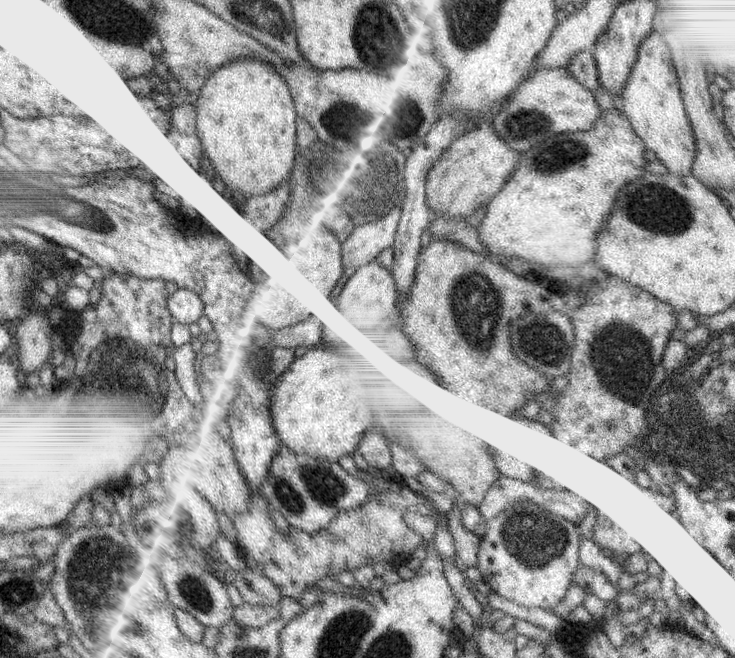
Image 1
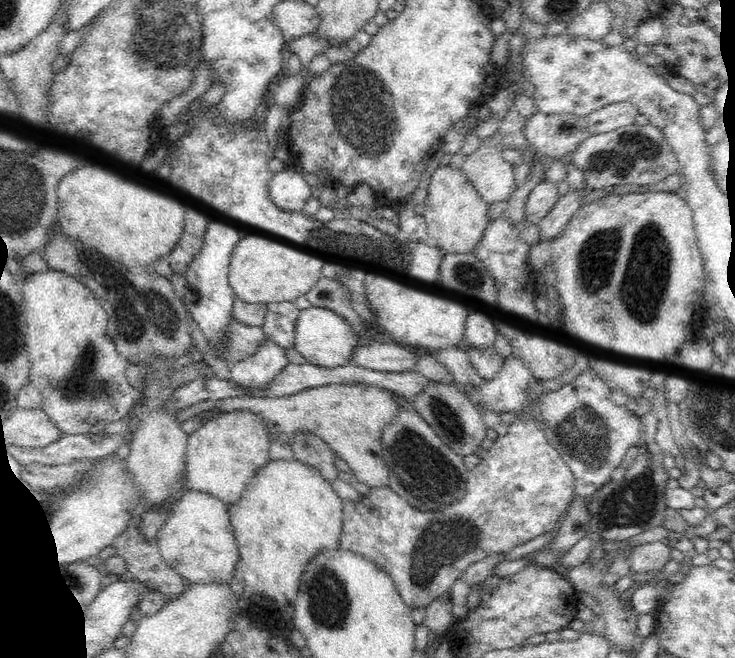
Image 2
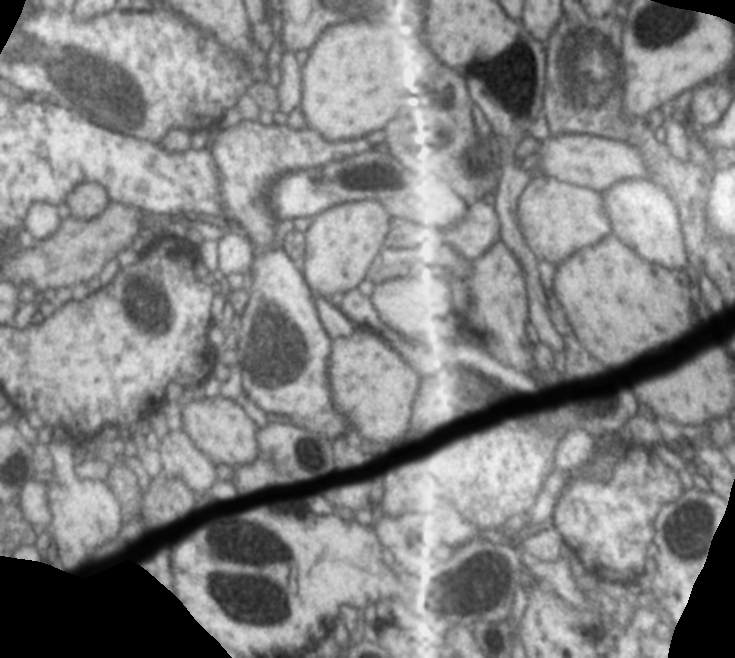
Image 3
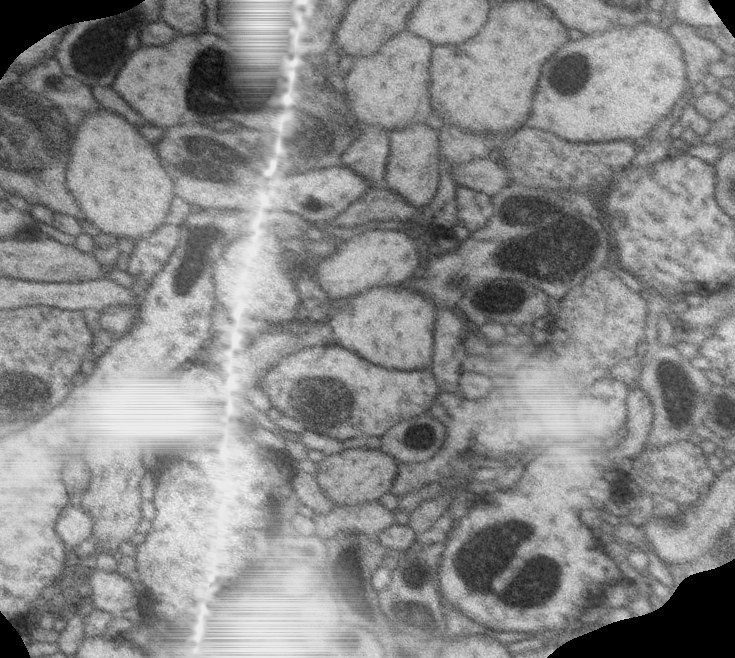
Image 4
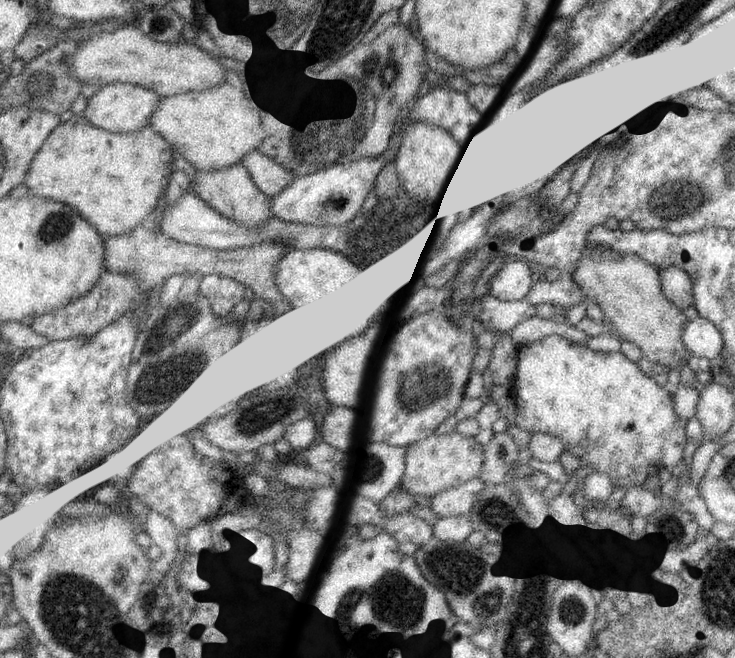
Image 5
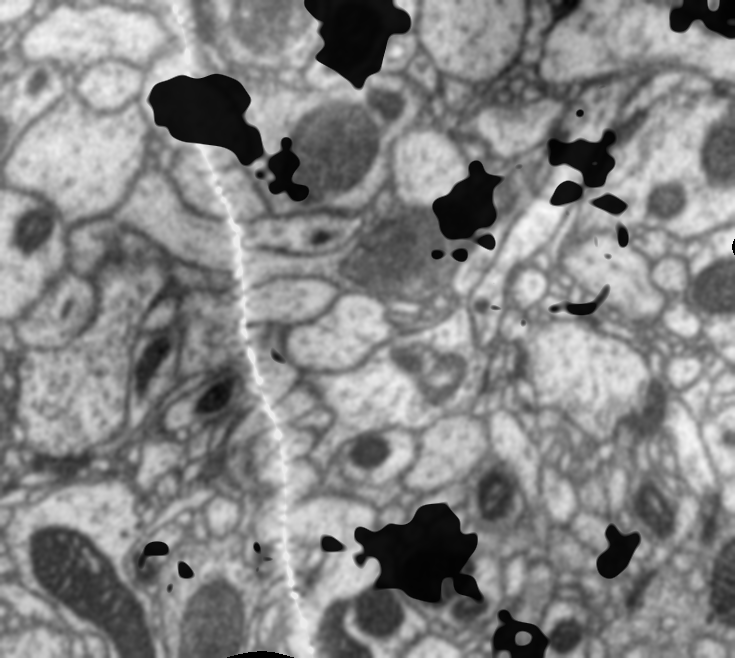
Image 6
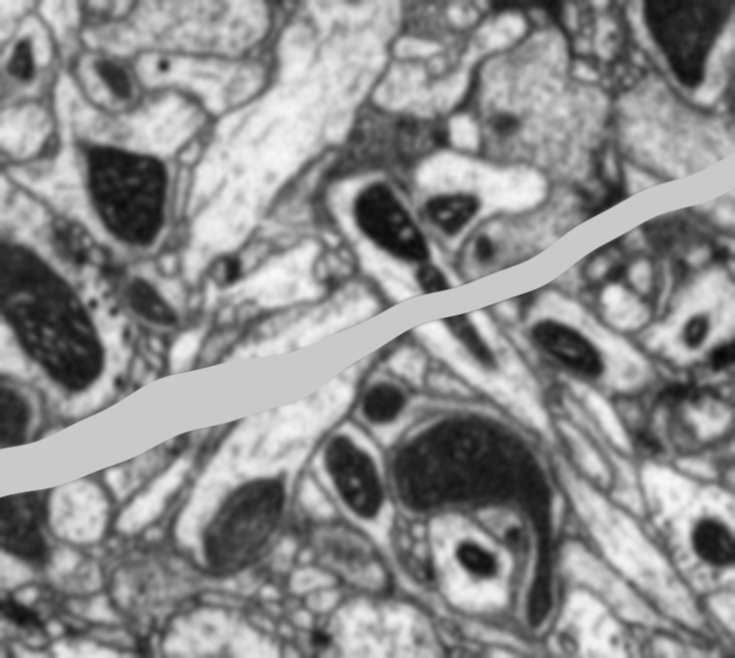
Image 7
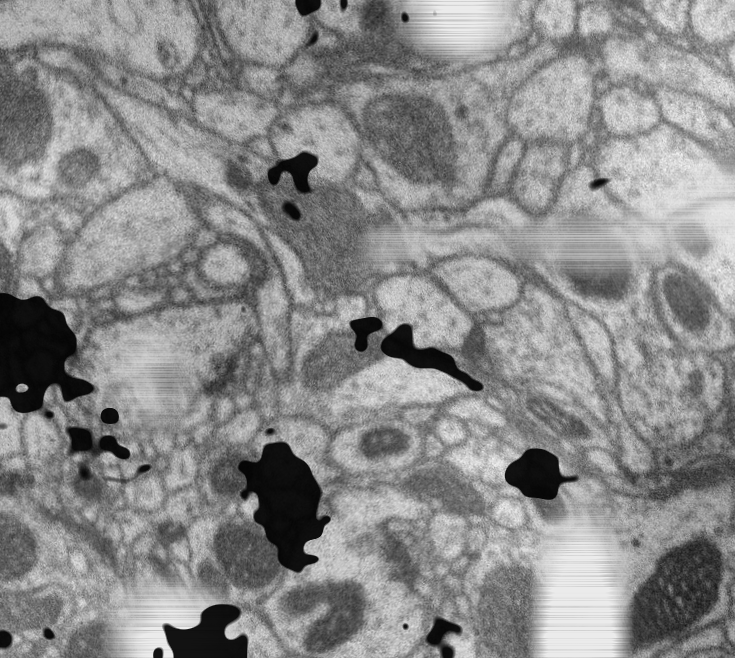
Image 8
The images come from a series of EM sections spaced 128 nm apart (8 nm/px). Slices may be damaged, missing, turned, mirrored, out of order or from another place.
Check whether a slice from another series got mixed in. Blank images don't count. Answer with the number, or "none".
7

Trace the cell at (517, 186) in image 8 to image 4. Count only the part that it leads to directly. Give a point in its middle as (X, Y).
(411, 170)

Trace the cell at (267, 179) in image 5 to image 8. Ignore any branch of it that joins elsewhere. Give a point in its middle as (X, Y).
(505, 164)

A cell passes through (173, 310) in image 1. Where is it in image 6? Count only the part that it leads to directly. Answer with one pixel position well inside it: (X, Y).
(529, 285)

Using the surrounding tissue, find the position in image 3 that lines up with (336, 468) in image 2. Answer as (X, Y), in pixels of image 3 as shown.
(547, 341)

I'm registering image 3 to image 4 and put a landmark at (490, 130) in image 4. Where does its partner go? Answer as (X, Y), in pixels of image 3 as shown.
(599, 336)

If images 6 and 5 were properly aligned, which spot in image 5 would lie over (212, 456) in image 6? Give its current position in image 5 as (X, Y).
(239, 493)

